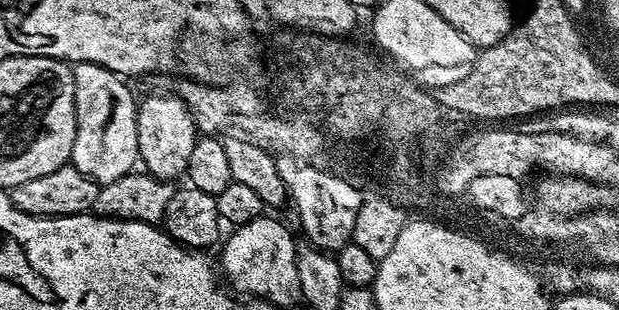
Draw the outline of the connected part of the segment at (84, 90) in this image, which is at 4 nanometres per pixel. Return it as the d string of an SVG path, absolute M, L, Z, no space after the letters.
M78 62L72 67L72 72L77 131L71 165L94 178L98 184L119 180L119 176L134 173L139 162L139 102L138 99L133 99L132 92L125 87L126 79L94 62Z

